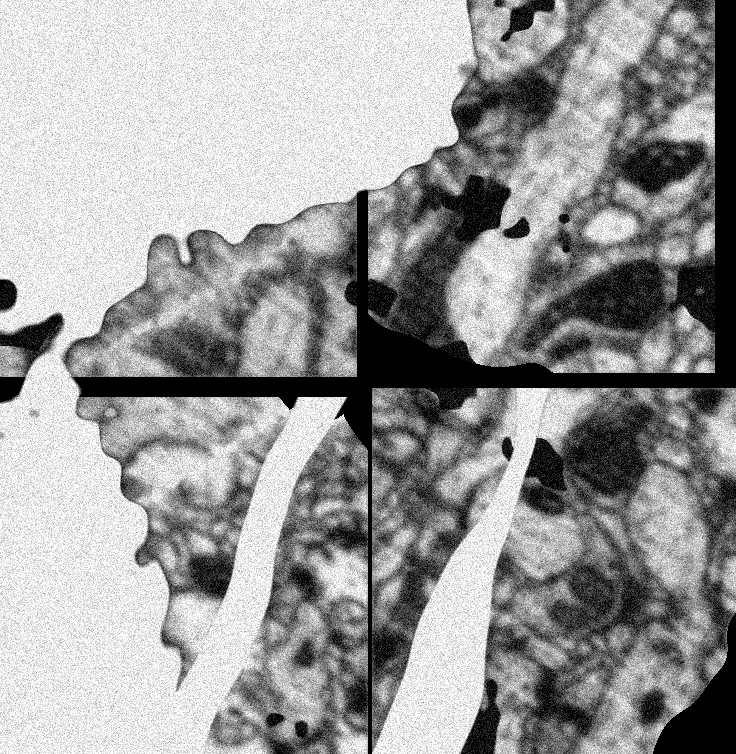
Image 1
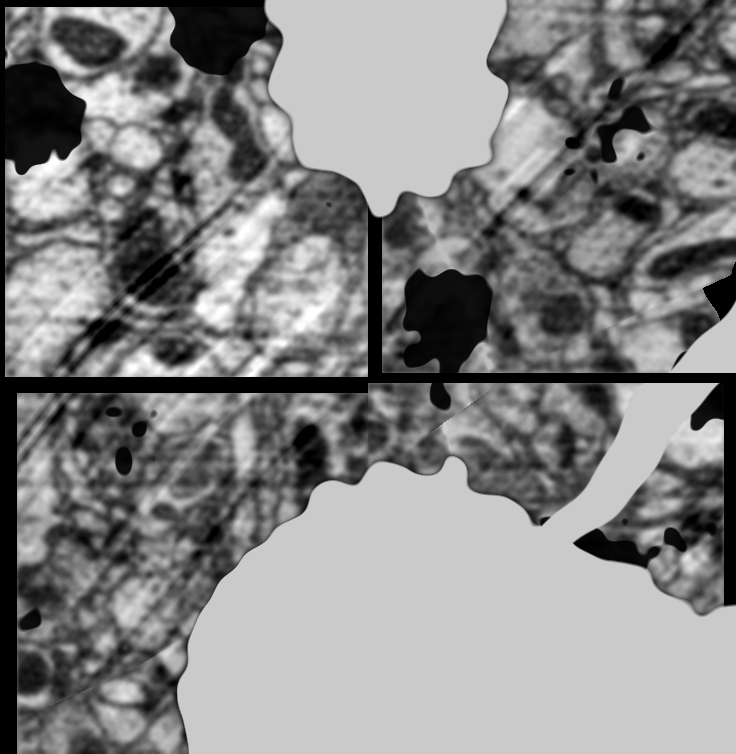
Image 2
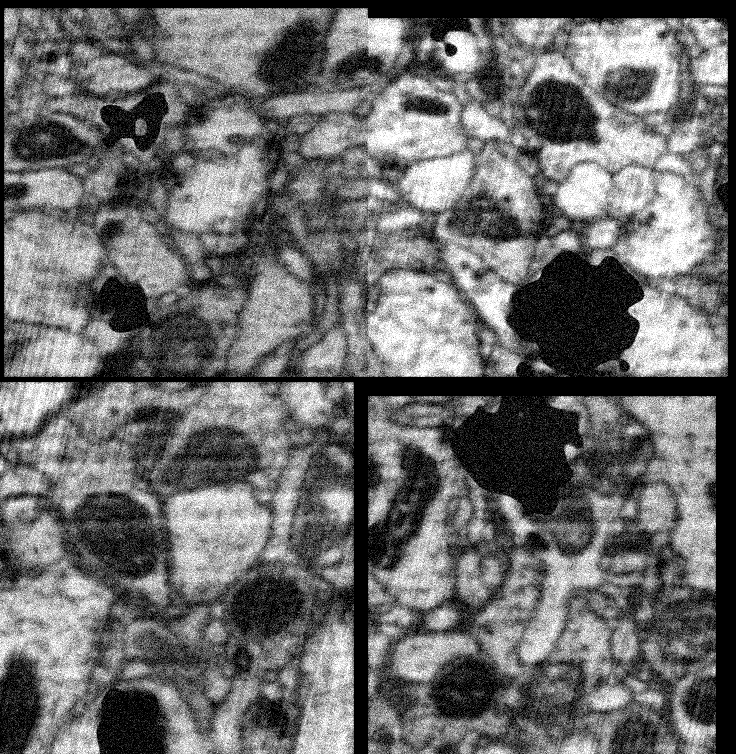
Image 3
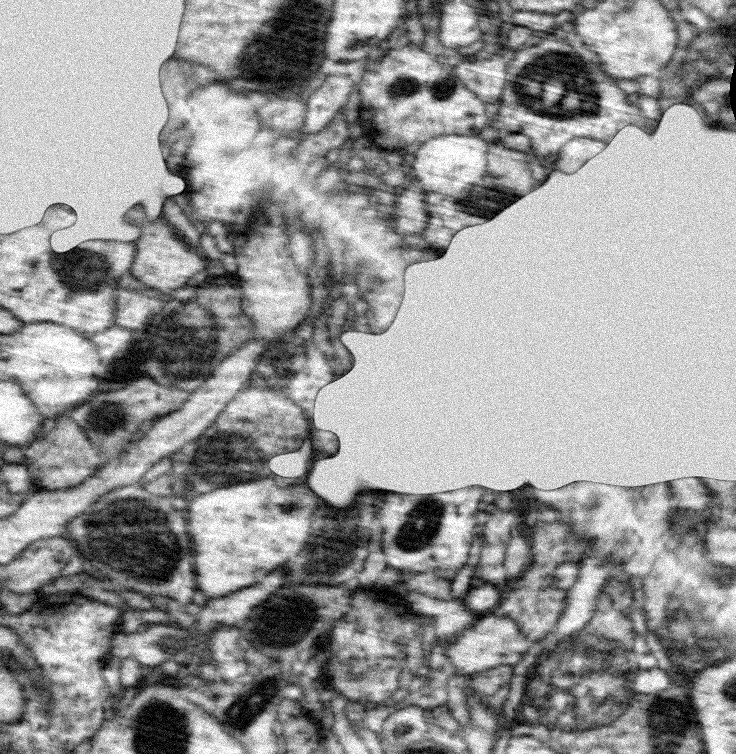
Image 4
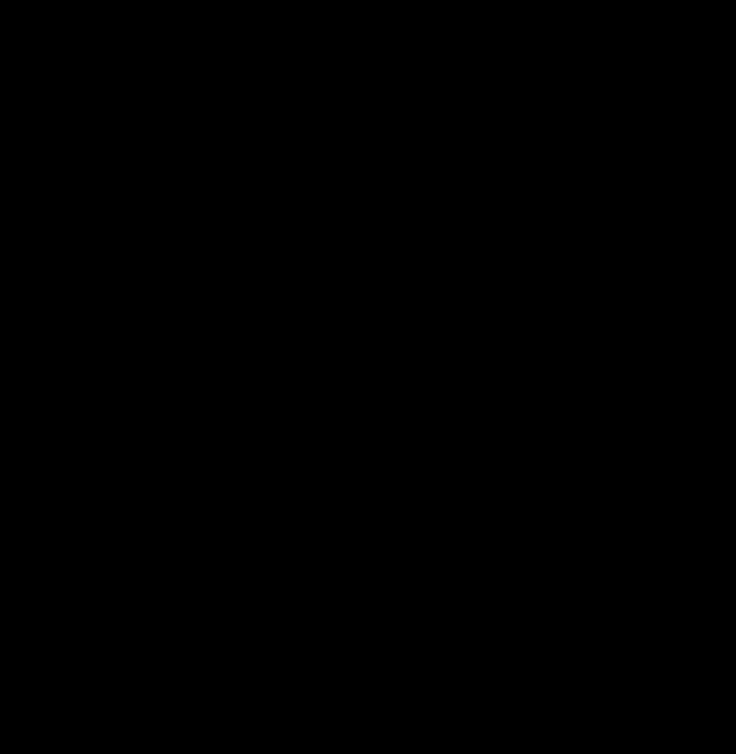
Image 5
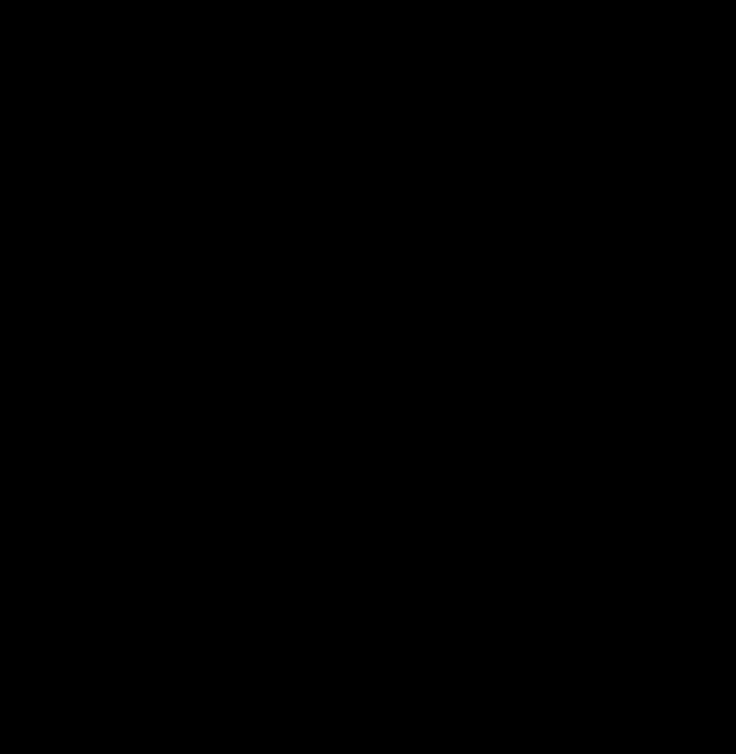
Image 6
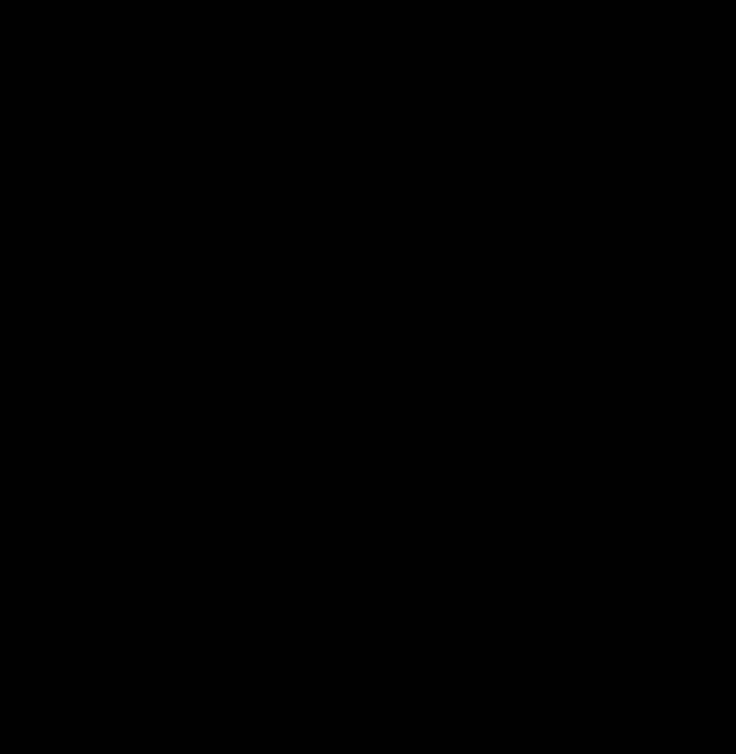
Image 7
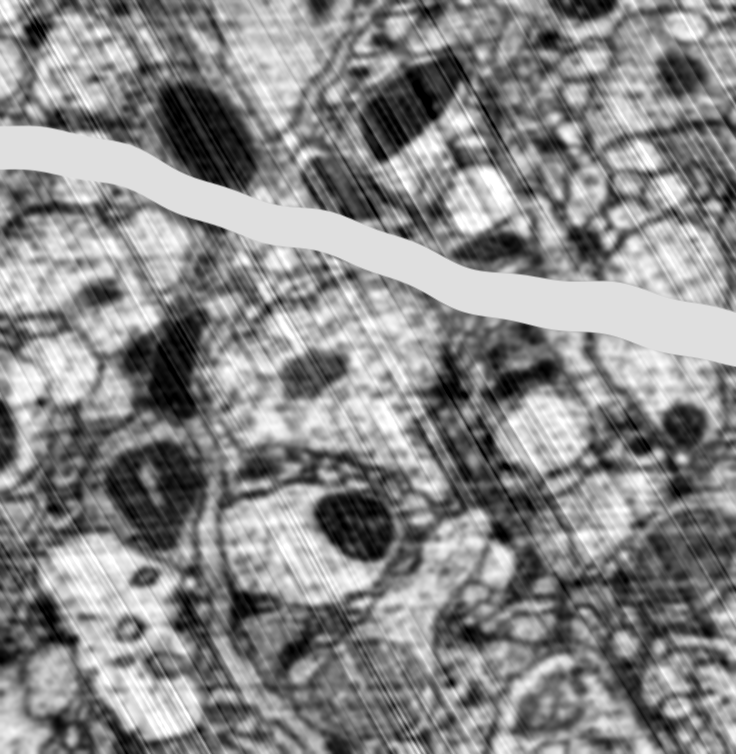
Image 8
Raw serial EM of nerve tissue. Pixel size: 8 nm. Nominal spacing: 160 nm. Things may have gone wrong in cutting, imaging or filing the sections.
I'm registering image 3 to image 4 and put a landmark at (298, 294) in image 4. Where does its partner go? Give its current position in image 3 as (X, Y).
(293, 294)

